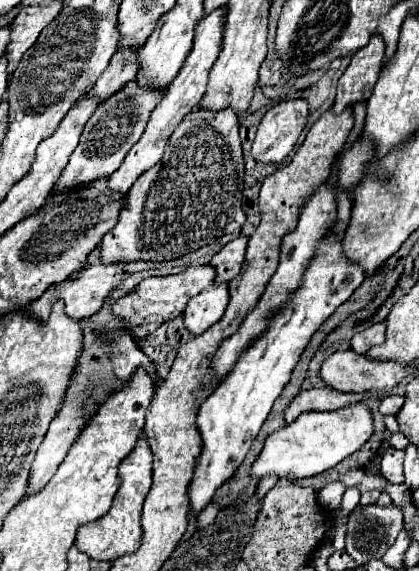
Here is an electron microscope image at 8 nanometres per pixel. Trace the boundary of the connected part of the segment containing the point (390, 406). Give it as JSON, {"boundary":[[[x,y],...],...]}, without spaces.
{"boundary":[[[389,395],[379,403],[379,411],[383,415],[395,415],[403,405],[403,397],[401,395]]]}

